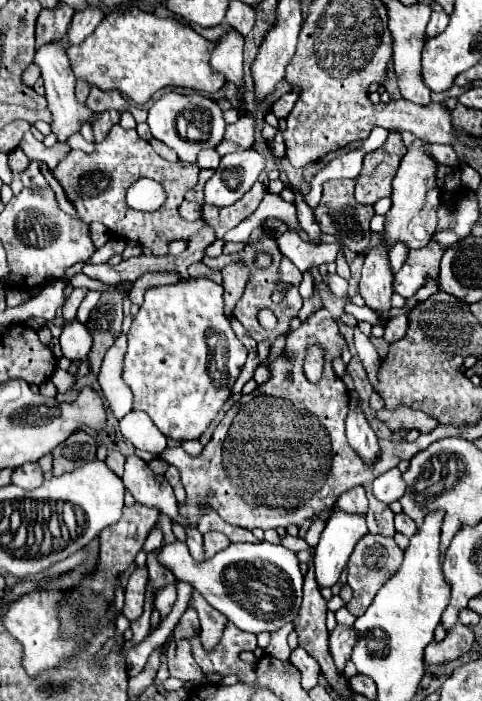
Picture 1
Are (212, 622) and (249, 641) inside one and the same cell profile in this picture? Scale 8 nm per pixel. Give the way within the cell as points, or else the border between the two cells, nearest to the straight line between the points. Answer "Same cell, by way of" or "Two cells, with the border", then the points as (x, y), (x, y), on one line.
Two cells, with the border (199, 636), (204, 650), (207, 650), (209, 653), (213, 652), (213, 649), (220, 643), (226, 629), (226, 624), (229, 621)

